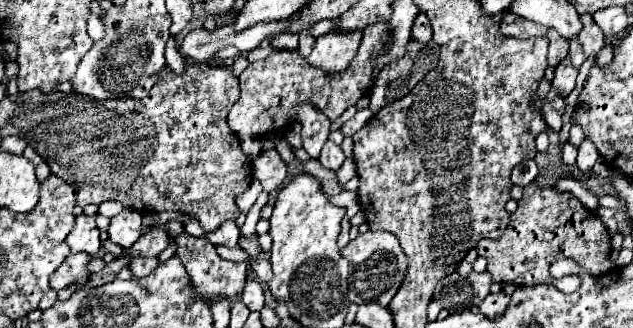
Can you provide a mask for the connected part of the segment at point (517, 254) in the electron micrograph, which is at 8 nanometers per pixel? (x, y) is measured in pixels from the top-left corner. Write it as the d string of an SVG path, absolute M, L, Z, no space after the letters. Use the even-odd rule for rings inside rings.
M538 178L524 186L524 194L518 200L518 208L514 214L510 214L508 230L504 232L504 238L498 240L480 240L476 244L476 252L488 260L486 270L492 274L492 282L498 284L516 284L516 286L536 286L536 284L552 284L554 278L550 276L550 266L558 256L574 260L580 268L584 268L588 274L606 274L612 264L608 260L610 256L610 234L600 222L598 214L592 214L586 210L570 192L556 194L550 186L540 186Z

